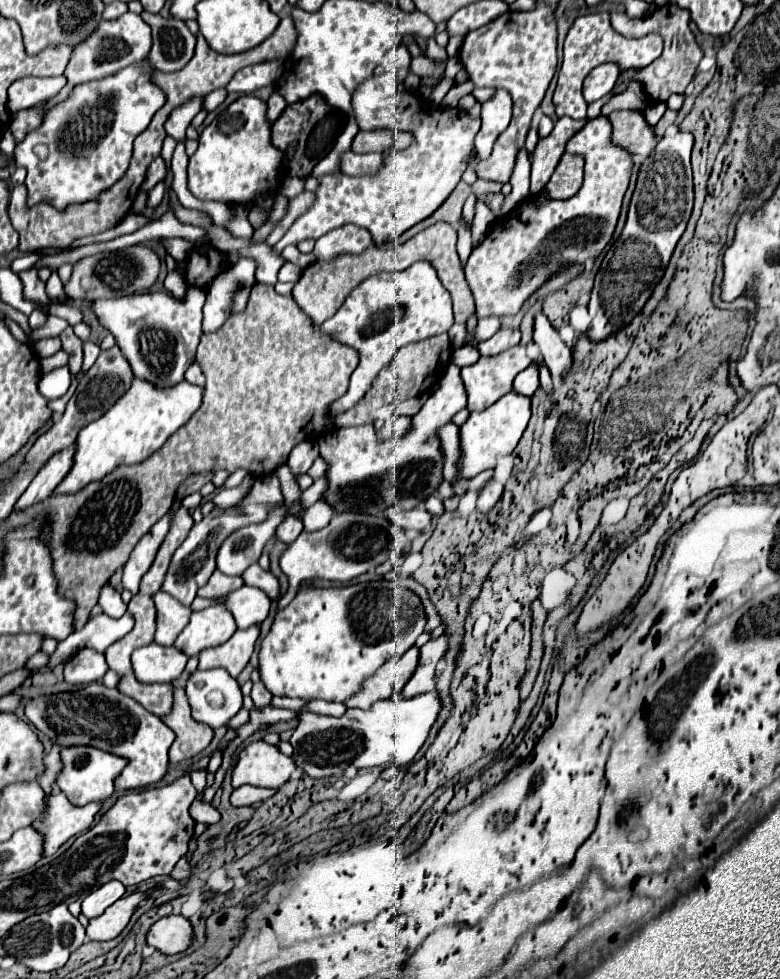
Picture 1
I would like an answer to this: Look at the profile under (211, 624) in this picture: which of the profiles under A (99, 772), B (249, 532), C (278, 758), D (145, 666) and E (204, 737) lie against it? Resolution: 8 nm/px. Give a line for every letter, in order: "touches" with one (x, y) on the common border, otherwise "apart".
A: apart
B: apart
C: apart
D: touches (181, 650)
E: apart

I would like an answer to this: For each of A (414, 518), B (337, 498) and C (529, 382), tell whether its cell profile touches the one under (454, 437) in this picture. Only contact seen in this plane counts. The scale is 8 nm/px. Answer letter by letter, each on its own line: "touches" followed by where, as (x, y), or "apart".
A: apart
B: touches (441, 448)
C: apart

